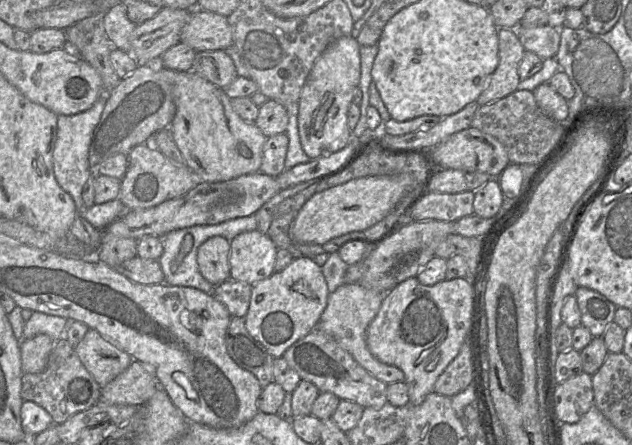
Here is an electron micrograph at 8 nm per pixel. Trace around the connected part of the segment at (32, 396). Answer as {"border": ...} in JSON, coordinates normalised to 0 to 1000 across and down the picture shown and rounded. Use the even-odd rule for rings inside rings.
{"border":[[[101,757],[87,769],[71,829],[60,838],[36,838],[33,892],[38,901],[52,901],[68,915],[84,939],[85,953],[103,948],[111,935],[138,921],[153,908],[160,890],[160,870],[139,836],[122,800],[117,780]]]}

